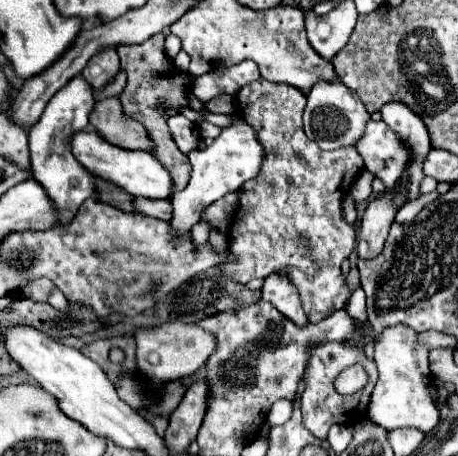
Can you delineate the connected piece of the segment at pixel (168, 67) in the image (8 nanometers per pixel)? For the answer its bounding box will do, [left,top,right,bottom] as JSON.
[117,33,191,191]

